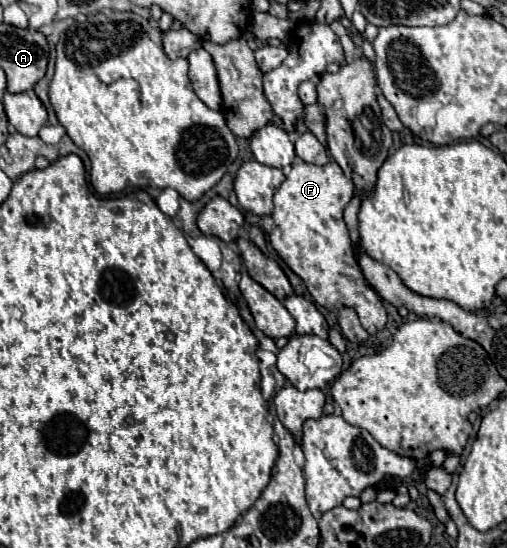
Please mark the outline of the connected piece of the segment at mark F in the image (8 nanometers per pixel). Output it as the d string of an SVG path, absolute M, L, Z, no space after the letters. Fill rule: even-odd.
M295 159L291 173L273 195L275 211L269 239L279 257L303 279L319 305L331 311L353 307L365 331L375 335L385 327L387 313L381 305L381 297L367 287L365 277L351 253L349 231L343 221L343 207L351 201L353 193L353 181L345 177L337 163L319 167Z

